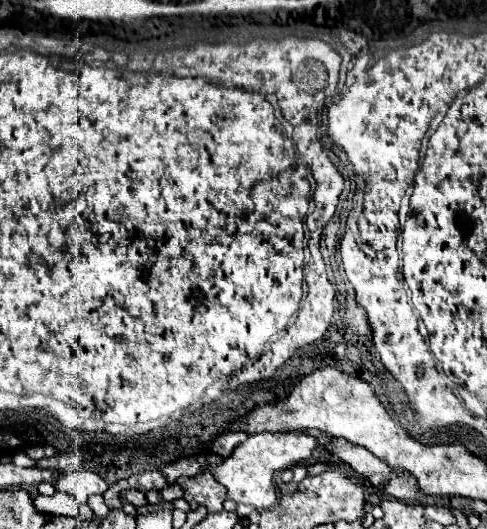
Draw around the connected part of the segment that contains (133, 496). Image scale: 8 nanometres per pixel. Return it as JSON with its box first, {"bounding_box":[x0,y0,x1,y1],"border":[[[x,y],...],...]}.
{"bounding_box":[122,490,148,508],"border":[[[126,490],[126,492],[122,492],[122,498],[126,498],[126,500],[128,500],[130,504],[134,504],[136,508],[148,504],[148,502],[146,502],[146,496],[144,496],[142,492],[138,492],[138,490]]]}

